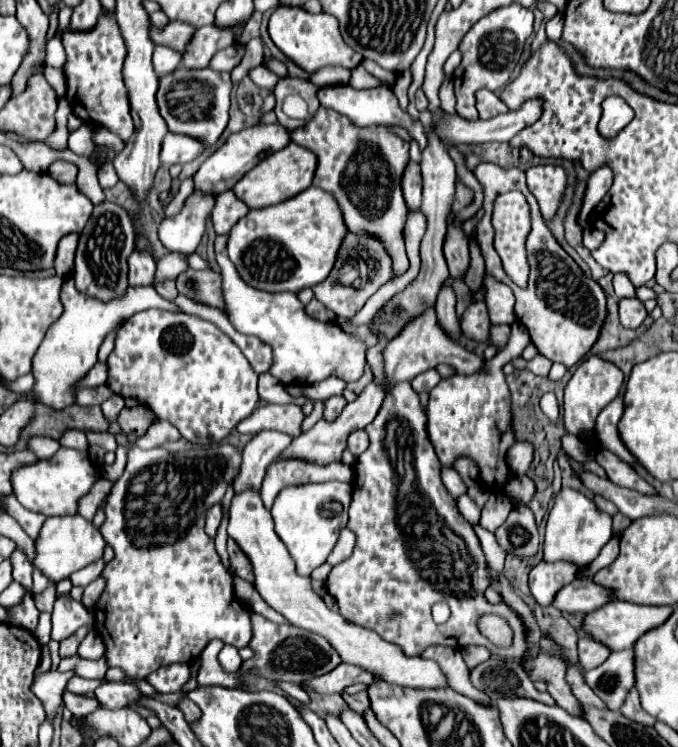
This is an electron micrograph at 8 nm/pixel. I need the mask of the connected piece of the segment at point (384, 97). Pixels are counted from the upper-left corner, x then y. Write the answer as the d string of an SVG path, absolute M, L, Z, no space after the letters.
M332 85L332 87L320 87L318 89L318 99L322 103L322 107L340 111L344 115L348 115L348 119L352 119L352 123L360 125L360 127L368 127L368 125L398 125L402 129L406 129L410 133L412 139L418 141L420 149L426 147L426 135L422 129L422 123L412 119L406 111L400 109L396 95L392 93L392 89L388 87L376 87L376 89L354 89L350 85Z

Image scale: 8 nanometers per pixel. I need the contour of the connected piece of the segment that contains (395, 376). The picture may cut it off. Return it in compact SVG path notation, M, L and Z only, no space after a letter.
M434 307L424 309L420 315L416 315L414 319L410 319L402 331L390 339L388 347L384 349L384 363L386 363L386 375L390 381L410 381L416 375L440 365L440 363L448 363L456 369L456 373L460 375L472 375L476 373L484 361L478 359L474 353L466 351L462 345L454 343L452 337L438 325L438 317Z

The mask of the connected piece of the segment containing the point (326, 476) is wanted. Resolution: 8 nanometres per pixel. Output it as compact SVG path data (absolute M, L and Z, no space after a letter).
M280 459L274 461L260 487L260 497L266 509L272 509L276 495L292 485L306 485L306 483L324 483L324 481L354 481L354 469L346 463L332 463L328 467L312 467L308 463L298 463L294 459Z

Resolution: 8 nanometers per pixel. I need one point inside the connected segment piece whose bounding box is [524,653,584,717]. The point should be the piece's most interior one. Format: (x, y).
(552, 671)

